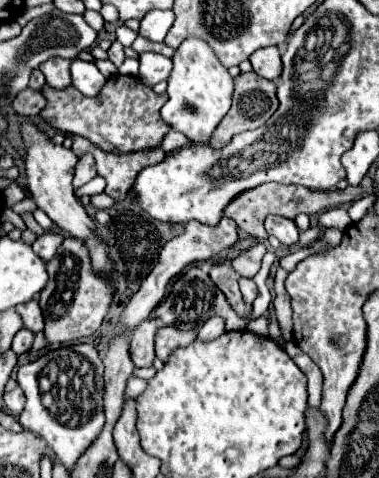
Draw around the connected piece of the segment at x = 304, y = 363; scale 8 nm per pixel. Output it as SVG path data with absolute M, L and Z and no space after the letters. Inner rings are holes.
M285 341L283 349L297 363L297 367L307 375L307 381L309 381L309 407L319 407L319 403L321 403L321 383L323 383L321 369L295 345L295 341Z

